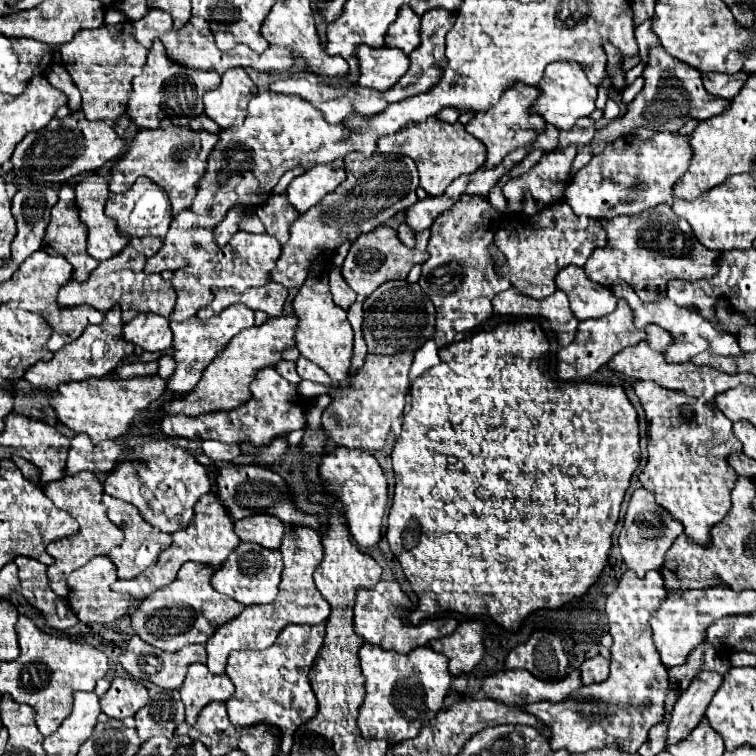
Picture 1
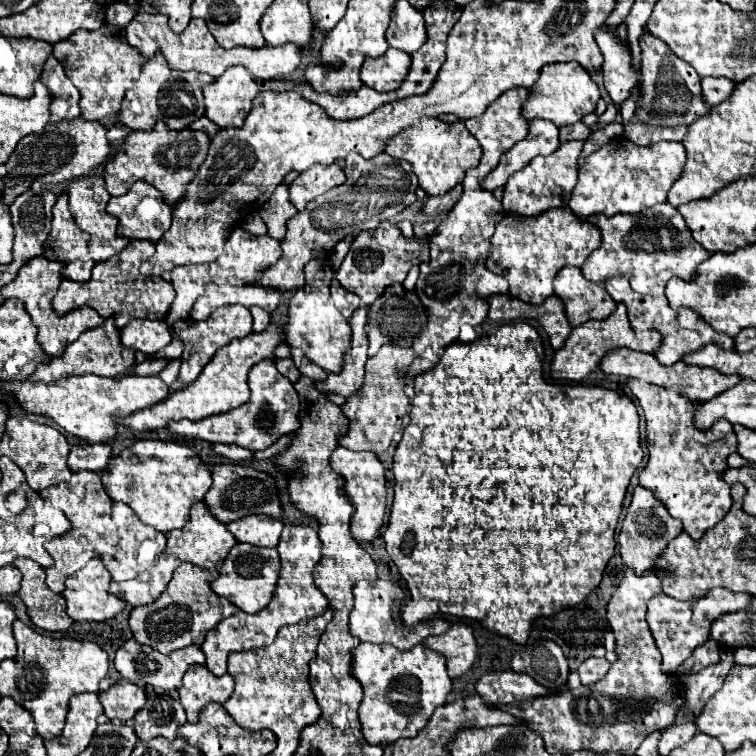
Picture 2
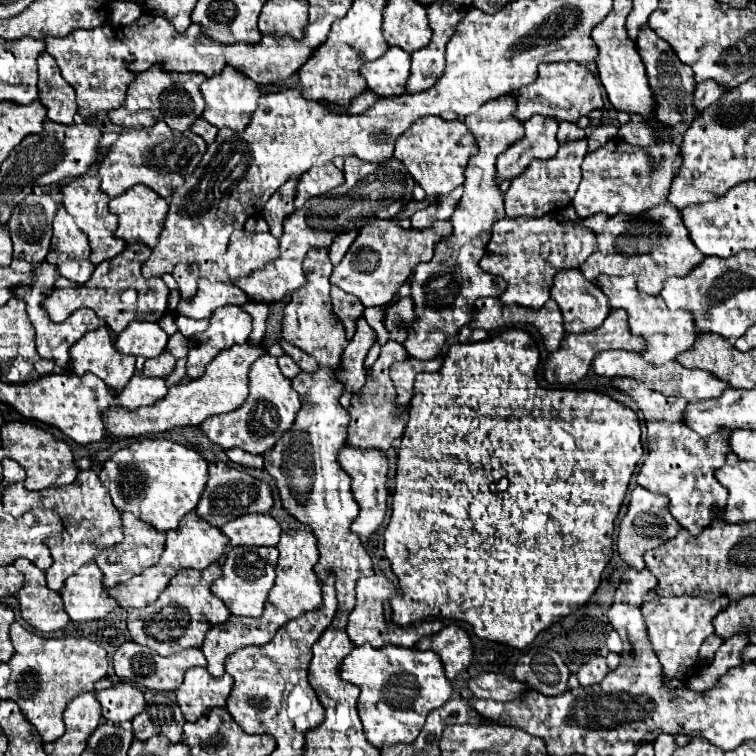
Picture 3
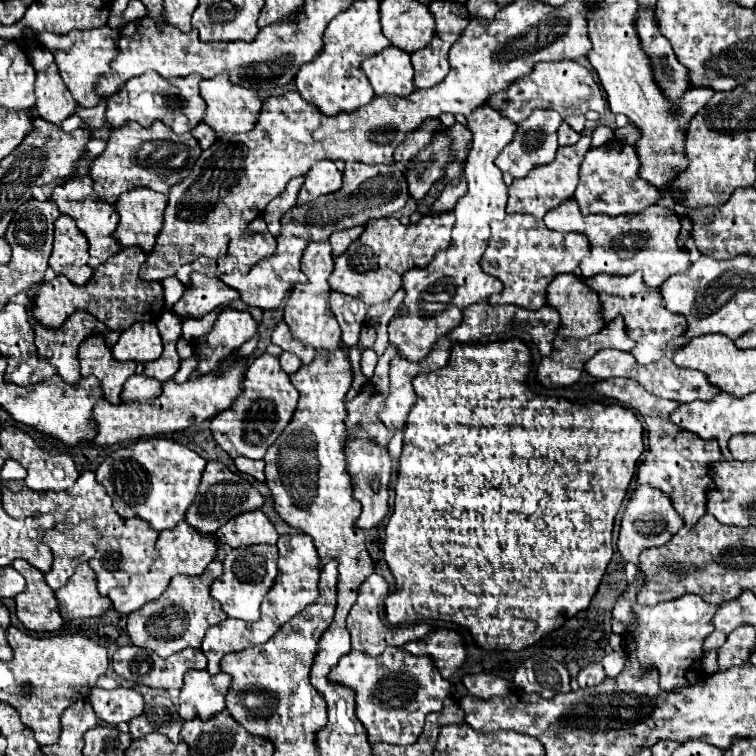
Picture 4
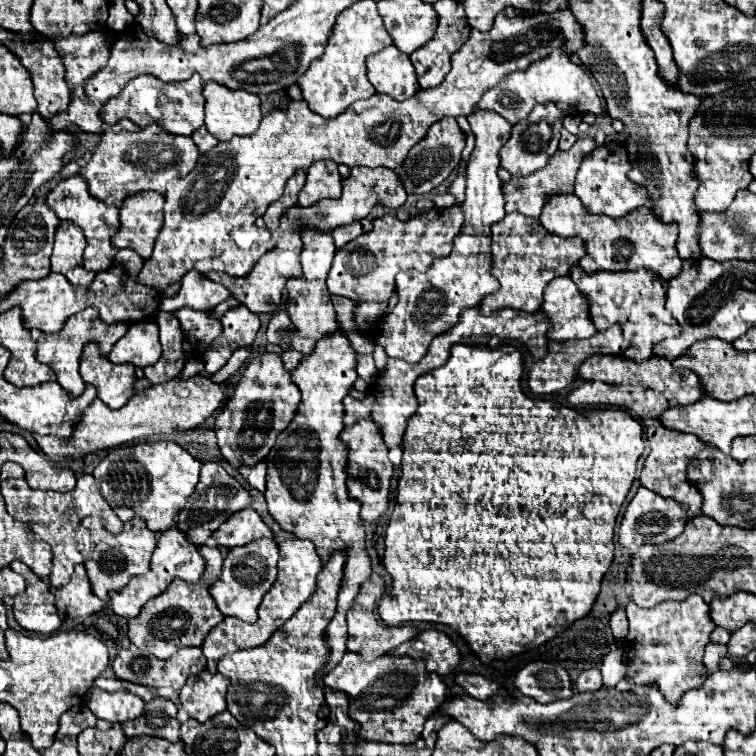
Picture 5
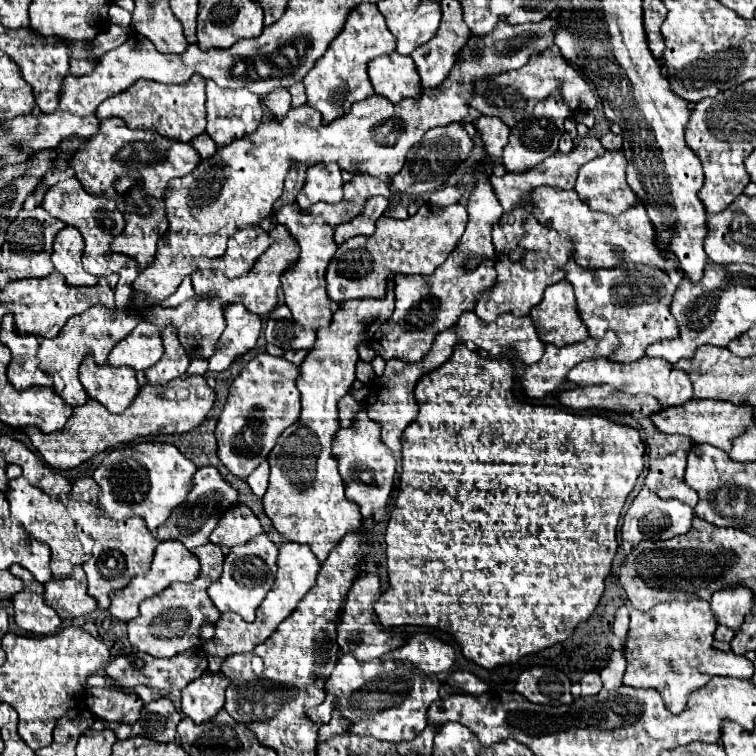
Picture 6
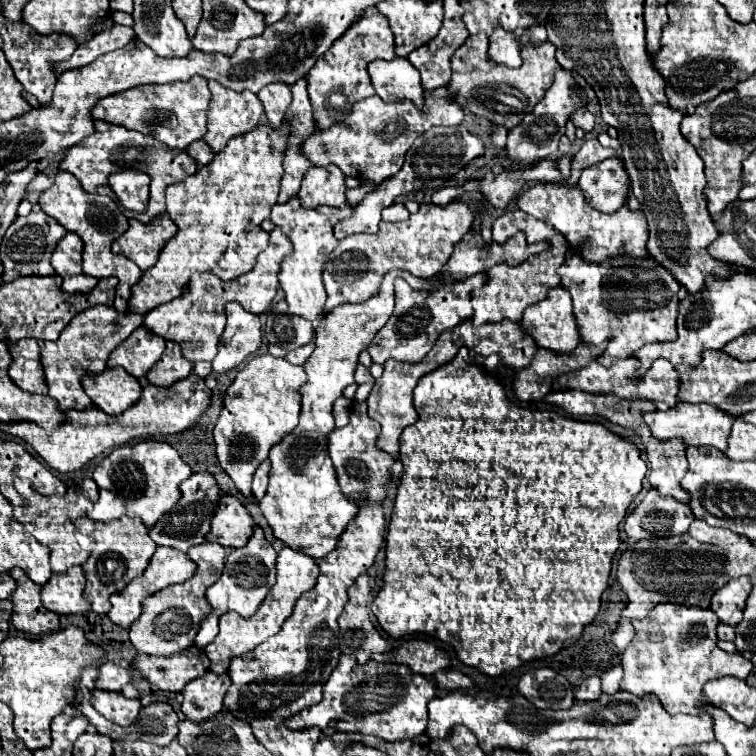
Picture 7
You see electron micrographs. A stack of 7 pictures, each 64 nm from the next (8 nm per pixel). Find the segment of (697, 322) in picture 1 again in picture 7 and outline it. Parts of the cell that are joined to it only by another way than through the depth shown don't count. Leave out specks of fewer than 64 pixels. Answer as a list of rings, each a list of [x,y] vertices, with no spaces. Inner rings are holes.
[[[570,254],[558,268],[560,284],[574,300],[574,318],[582,344],[600,346],[608,342],[606,350],[598,356],[598,362],[604,366],[630,358],[644,344],[676,340],[680,284],[664,268],[628,266],[626,260],[630,256],[618,256],[604,264],[588,264],[578,254]]]

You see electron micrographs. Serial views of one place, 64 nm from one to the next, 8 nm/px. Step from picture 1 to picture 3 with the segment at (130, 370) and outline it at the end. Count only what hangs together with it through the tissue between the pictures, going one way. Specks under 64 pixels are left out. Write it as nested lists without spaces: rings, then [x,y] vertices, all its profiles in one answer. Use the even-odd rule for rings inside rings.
[[[168,352],[160,354],[158,358],[152,358],[152,360],[146,360],[144,364],[144,376],[158,376],[158,378],[164,378],[168,376],[176,366],[176,358]]]

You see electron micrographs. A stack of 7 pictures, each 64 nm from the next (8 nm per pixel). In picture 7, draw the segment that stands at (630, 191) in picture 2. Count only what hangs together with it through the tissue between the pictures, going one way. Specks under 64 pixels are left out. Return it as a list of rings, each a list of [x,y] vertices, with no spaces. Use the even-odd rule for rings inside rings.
[[[610,158],[592,168],[586,168],[578,186],[586,192],[592,208],[600,212],[616,212],[626,204],[628,174],[620,160]]]

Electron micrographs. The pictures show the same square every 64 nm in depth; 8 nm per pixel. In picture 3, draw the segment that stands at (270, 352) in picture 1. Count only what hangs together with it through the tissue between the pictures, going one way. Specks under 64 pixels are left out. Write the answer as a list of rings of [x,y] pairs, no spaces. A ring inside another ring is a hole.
[[[248,342],[228,348],[208,364],[204,376],[170,386],[164,400],[158,400],[156,404],[146,408],[136,408],[132,412],[128,412],[128,408],[108,408],[108,412],[104,412],[104,428],[108,428],[108,438],[138,438],[144,434],[166,432],[178,426],[198,426],[214,414],[232,412],[234,408],[244,404],[244,398],[248,396],[246,374],[250,370],[250,364],[264,354],[266,350],[262,346],[252,346]]]

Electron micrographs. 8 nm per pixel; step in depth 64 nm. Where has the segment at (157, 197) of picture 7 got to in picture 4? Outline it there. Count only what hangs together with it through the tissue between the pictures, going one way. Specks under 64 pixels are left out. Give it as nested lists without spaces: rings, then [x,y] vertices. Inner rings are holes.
[[[158,120],[148,128],[140,124],[124,124],[120,128],[112,128],[104,152],[90,166],[90,176],[94,180],[96,194],[108,204],[116,204],[122,192],[140,186],[168,194],[170,186],[194,168],[200,154],[202,148],[190,132],[176,134]]]

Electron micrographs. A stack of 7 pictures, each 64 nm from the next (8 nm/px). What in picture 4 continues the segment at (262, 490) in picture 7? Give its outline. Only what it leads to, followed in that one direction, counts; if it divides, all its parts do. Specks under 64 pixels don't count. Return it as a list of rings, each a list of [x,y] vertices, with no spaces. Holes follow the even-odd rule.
[[[236,458],[236,468],[248,476],[252,476],[256,482],[264,482],[264,460],[248,460],[248,458]]]

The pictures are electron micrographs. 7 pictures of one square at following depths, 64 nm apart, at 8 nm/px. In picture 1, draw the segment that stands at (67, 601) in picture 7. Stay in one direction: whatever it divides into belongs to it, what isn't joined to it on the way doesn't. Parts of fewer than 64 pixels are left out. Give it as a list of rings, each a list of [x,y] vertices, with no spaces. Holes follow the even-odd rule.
[[[106,556],[92,558],[86,566],[72,572],[68,576],[68,606],[84,624],[108,624],[116,622],[120,616],[124,616],[130,608],[130,596],[128,594],[116,594],[110,590],[110,584],[116,580],[116,566]]]

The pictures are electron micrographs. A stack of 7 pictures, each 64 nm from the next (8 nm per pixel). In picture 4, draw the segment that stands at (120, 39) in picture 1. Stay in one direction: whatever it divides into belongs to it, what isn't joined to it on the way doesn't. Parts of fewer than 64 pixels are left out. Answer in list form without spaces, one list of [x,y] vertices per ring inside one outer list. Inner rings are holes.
[[[102,26],[102,28],[84,31],[72,30],[68,36],[56,36],[56,34],[42,32],[38,36],[38,40],[56,56],[60,76],[62,76],[64,84],[68,86],[68,90],[72,92],[74,100],[84,108],[92,108],[92,106],[100,104],[102,98],[96,96],[94,86],[100,80],[100,76],[110,68],[110,60],[118,54],[120,32],[116,32],[108,26]]]

